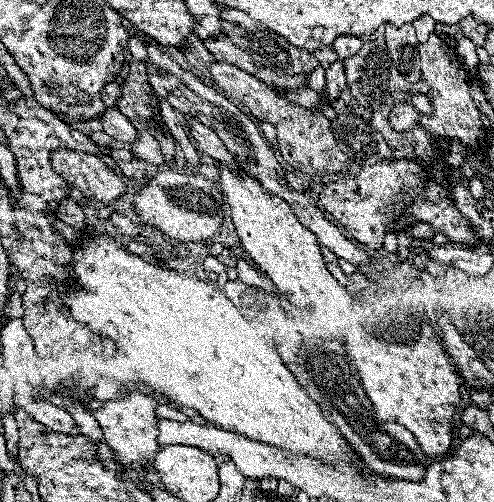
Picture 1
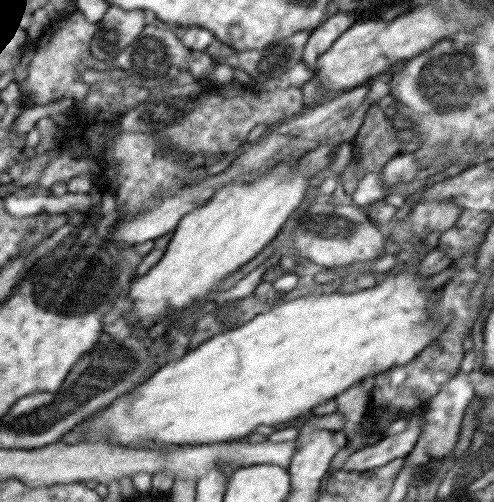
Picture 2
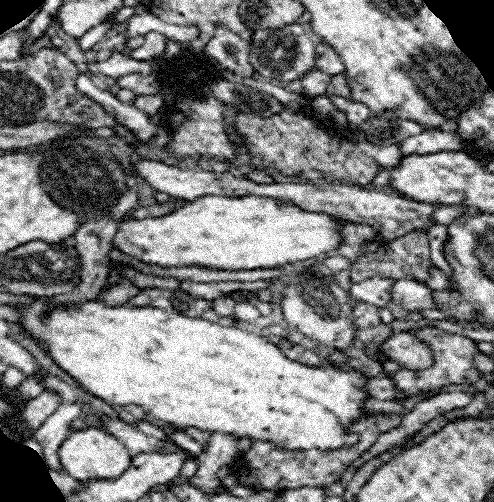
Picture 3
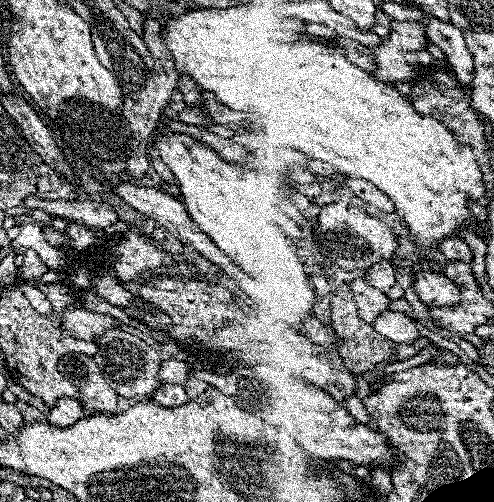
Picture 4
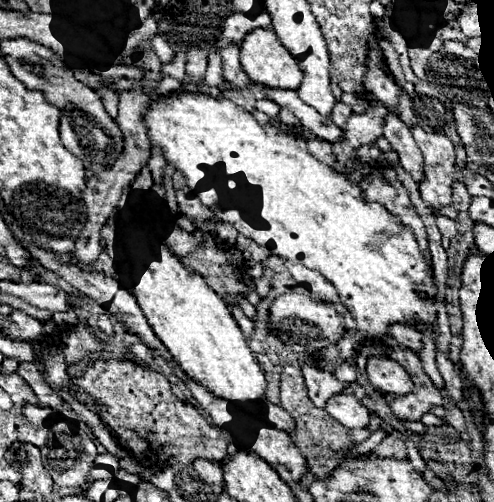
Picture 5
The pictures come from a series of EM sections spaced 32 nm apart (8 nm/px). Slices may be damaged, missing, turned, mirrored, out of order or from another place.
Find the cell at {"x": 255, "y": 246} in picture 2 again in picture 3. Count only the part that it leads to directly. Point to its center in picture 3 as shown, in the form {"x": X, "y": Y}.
{"x": 254, "y": 232}

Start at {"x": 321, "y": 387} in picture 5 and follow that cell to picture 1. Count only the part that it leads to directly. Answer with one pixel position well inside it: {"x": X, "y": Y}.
{"x": 148, "y": 149}

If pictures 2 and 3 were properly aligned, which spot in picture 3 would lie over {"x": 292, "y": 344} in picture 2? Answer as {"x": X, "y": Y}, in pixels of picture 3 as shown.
{"x": 213, "y": 363}

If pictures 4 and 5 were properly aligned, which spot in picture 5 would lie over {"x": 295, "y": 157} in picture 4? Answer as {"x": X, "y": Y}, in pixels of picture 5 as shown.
{"x": 252, "y": 248}

